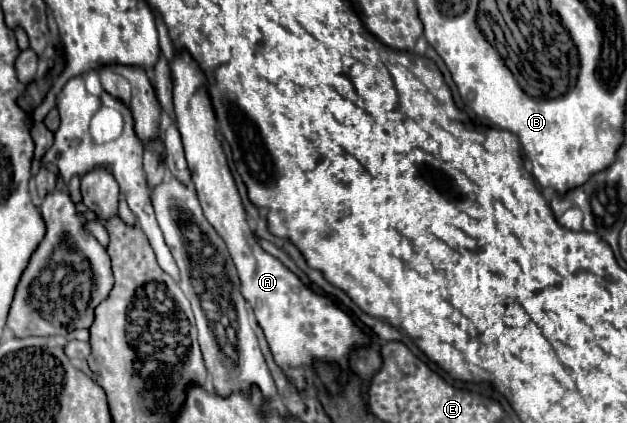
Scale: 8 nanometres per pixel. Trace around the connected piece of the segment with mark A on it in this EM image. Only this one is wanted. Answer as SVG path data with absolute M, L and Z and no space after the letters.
M180 51L174 53L170 61L170 73L174 83L172 93L176 125L182 135L192 181L200 193L204 217L228 245L230 257L240 275L242 295L250 301L276 363L298 389L306 387L304 365L312 365L314 361L336 361L340 363L342 371L346 371L350 349L366 343L368 337L328 297L308 289L290 269L286 269L276 257L258 245L246 221L246 211L230 173L222 143L216 137L216 115L210 103L208 79L204 71L188 51Z

